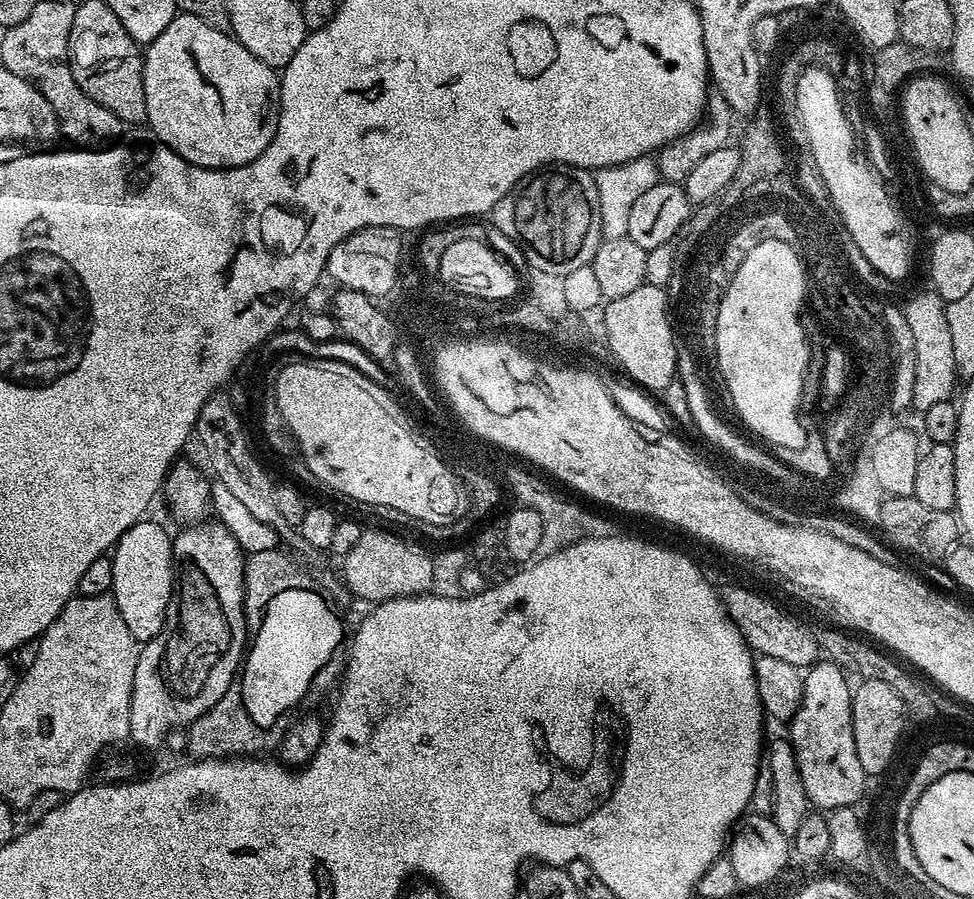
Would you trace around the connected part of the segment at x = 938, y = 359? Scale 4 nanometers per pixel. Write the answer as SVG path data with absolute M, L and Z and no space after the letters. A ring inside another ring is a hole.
M929 290L910 298L904 308L906 316L910 316L910 326L918 344L918 382L914 382L912 408L917 413L924 413L937 402L953 397L954 384L958 381L956 363L954 362L954 344L951 341L950 326L946 321L947 305L938 302Z

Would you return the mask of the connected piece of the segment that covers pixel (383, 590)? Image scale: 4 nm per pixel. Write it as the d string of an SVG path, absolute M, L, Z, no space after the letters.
M380 528L364 530L358 542L342 556L342 562L343 583L355 599L357 596L360 600L383 602L399 596L419 596L432 587L430 552L392 532L383 532Z

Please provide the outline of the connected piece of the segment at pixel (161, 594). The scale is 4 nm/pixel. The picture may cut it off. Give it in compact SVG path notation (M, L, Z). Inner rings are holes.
M145 518L120 535L120 541L111 553L113 582L110 595L116 600L118 613L137 642L153 640L166 622L174 591L172 541L170 532L168 536L162 525Z

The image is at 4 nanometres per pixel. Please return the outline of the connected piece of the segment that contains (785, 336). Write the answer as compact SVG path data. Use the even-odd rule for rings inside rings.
M762 241L754 250L746 254L742 266L738 266L737 272L733 274L728 288L720 302L718 310L717 324L720 325L720 365L724 372L728 372L727 378L730 385L729 399L732 400L732 408L735 415L740 415L740 420L752 432L757 432L764 440L769 440L772 444L777 444L781 450L787 450L791 444L801 443L806 435L798 423L801 418L801 407L799 404L800 393L800 372L804 372L804 344L800 344L800 327L796 324L796 304L800 301L800 258L801 253L793 245L782 241Z

